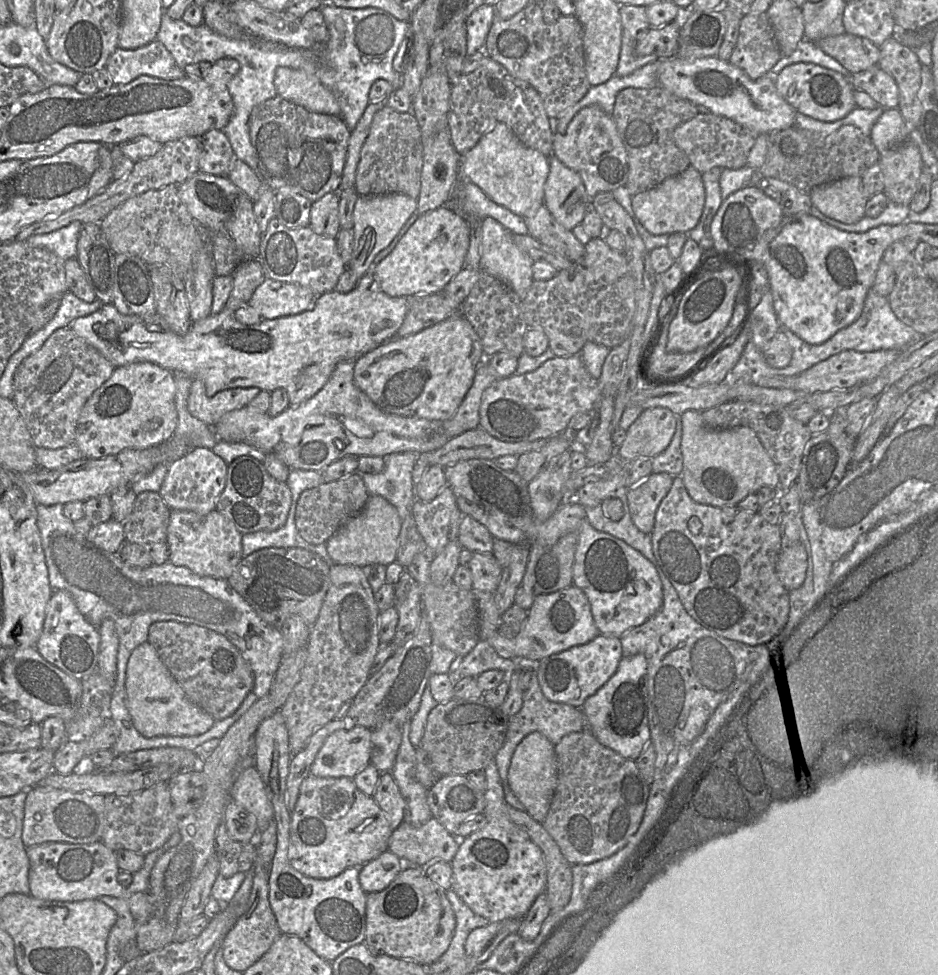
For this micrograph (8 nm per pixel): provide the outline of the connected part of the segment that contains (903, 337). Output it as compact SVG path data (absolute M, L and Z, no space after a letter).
M870 289L867 293L864 307L859 318L849 326L839 330L830 339L822 344L811 345L796 334L781 325L782 331L792 347L793 354L790 363L778 369L777 374L782 376L796 376L815 364L828 359L845 350L857 352L873 352L878 350L901 350L920 336L913 328L900 321L891 309L888 297L881 296Z

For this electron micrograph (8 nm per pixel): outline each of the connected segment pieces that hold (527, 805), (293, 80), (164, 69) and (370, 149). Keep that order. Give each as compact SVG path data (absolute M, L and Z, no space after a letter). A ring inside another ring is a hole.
M533 732L517 746L509 768L510 789L522 803L525 811L538 823L544 821L557 786L558 769L554 746L542 734Z
M278 67L274 86L277 96L308 111L341 116L341 107L336 96L313 74L300 69Z
M158 39L136 49L118 47L108 58L106 69L114 84L127 84L141 75L166 80L186 76L172 54Z
M388 106L373 117L368 136L361 148L355 190L359 196L403 193L418 199L423 168L422 135L416 117Z

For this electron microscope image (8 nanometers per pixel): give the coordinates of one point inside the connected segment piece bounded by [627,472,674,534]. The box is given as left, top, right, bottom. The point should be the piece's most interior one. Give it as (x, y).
(644, 498)

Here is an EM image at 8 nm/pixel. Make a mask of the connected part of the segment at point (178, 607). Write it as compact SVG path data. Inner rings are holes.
M38 504L36 510L37 525L40 531L41 545L52 590L69 593L79 612L95 627L98 627L105 619L110 619L114 622L119 647L114 689L107 713L115 722L118 730L116 742L110 749L113 753L120 755L138 750L162 747L176 747L195 751L202 744L209 741L209 738L205 740L205 735L194 739L187 739L187 737L181 736L146 738L135 729L132 723L131 716L126 707L126 667L132 651L140 644L148 641L149 627L154 622L175 621L184 624L194 624L225 636L240 651L252 669L254 675L252 693L260 699L269 692L284 656L281 630L265 623L226 579L202 577L188 568L175 566L169 561L161 565L152 564L146 568L130 566L120 558L118 553L105 551L90 542L86 535L78 533L75 529L74 522L64 515L64 504L51 506Z

